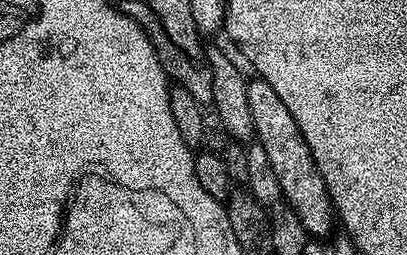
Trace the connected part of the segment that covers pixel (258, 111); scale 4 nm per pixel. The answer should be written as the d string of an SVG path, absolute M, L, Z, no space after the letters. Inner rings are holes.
M260 79L250 80L247 100L251 102L251 119L255 119L256 144L267 151L267 159L279 178L284 204L292 207L295 215L299 215L299 223L303 223L310 238L328 238L335 226L335 210L329 198L327 183L323 183L323 175L319 175L319 167L311 155L311 147L307 147L307 139L303 139L303 131L299 131L291 111L287 111L283 99L279 99L271 83Z

